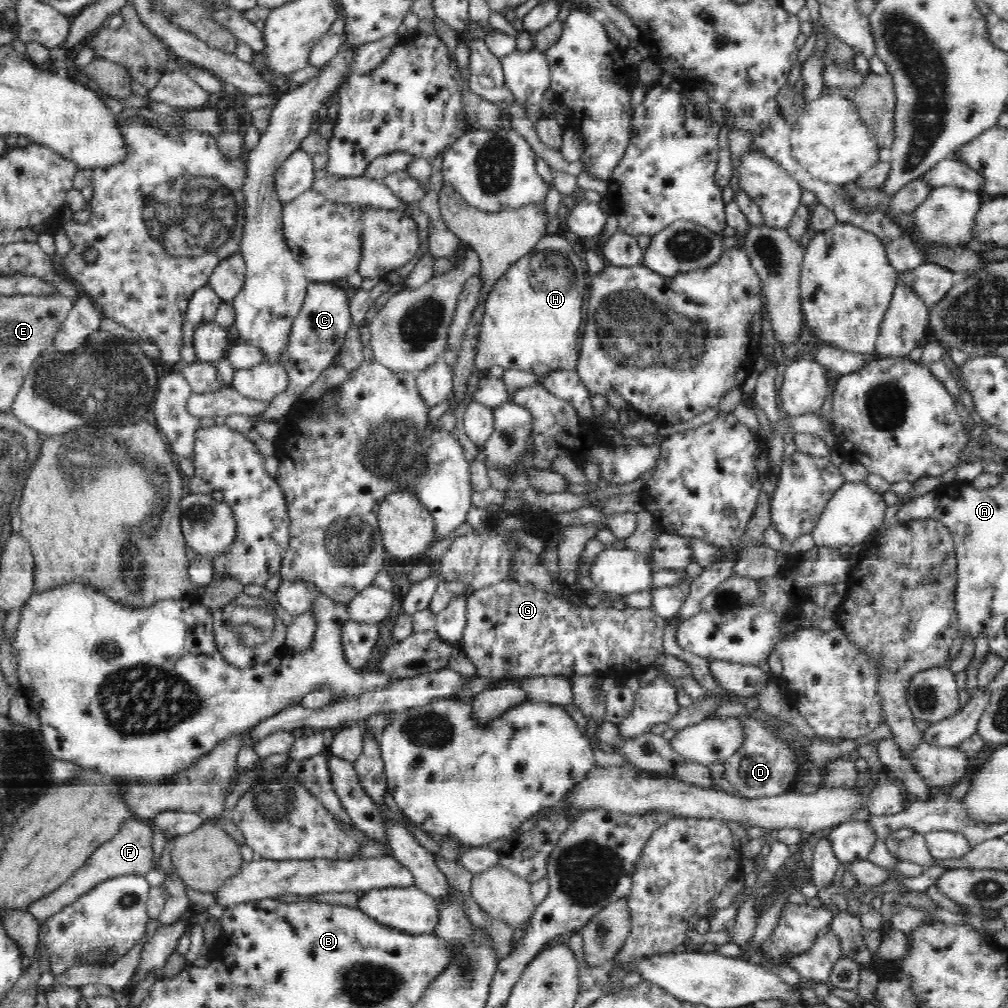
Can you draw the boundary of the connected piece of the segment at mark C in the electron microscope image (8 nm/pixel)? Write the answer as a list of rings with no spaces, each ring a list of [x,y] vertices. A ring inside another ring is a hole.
[[[309,283],[307,297],[304,298],[299,317],[293,323],[288,347],[280,360],[280,365],[288,371],[289,385],[282,394],[278,394],[269,402],[268,408],[262,414],[264,422],[273,422],[290,413],[301,393],[333,364],[334,357],[344,344],[344,337],[352,324],[349,307],[350,299],[342,288],[329,286],[328,283]]]

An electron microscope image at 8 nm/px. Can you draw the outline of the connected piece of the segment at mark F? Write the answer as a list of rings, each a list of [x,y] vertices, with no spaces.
[[[138,818],[129,819],[120,826],[116,835],[113,835],[104,845],[100,845],[94,853],[88,857],[88,860],[75,872],[74,876],[48,894],[42,901],[35,902],[28,910],[36,917],[36,920],[42,922],[54,913],[60,913],[60,910],[73,904],[78,898],[90,892],[101,882],[108,881],[114,877],[124,876],[145,876],[152,868],[154,862],[154,852],[152,851],[152,841],[154,840],[153,826],[144,820]]]

